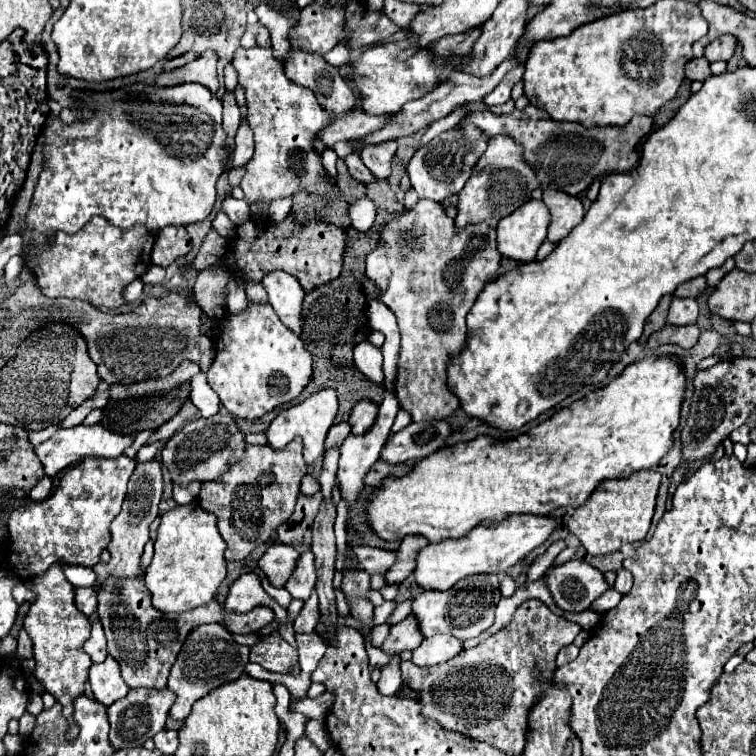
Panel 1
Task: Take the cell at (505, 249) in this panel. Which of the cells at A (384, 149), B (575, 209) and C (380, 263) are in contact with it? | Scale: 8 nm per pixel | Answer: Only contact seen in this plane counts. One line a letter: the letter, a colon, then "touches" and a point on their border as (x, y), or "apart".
A: apart
B: touches (549, 216)
C: touches (496, 241)

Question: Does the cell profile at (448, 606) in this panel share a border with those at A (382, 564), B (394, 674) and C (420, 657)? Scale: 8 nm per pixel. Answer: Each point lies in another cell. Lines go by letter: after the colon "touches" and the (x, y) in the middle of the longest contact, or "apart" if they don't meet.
A: apart
B: apart
C: touches (446, 634)

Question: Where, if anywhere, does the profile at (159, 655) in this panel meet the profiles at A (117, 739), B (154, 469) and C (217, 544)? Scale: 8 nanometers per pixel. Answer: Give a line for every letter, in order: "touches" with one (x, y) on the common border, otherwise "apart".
A: touches (148, 687)
B: touches (116, 578)
C: touches (170, 612)

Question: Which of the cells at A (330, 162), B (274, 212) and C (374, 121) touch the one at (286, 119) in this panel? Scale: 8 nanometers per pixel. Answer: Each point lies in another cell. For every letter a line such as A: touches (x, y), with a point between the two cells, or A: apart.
A: touches (326, 168)
B: touches (281, 198)
C: touches (320, 130)

